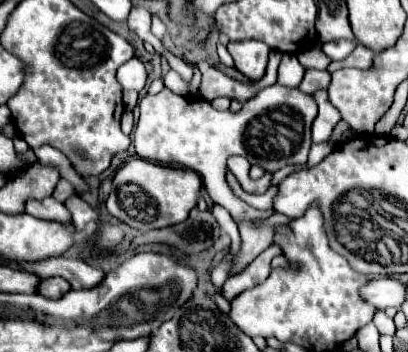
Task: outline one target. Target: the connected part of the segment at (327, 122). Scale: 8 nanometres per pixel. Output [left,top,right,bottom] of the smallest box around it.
[311,90,341,142]

